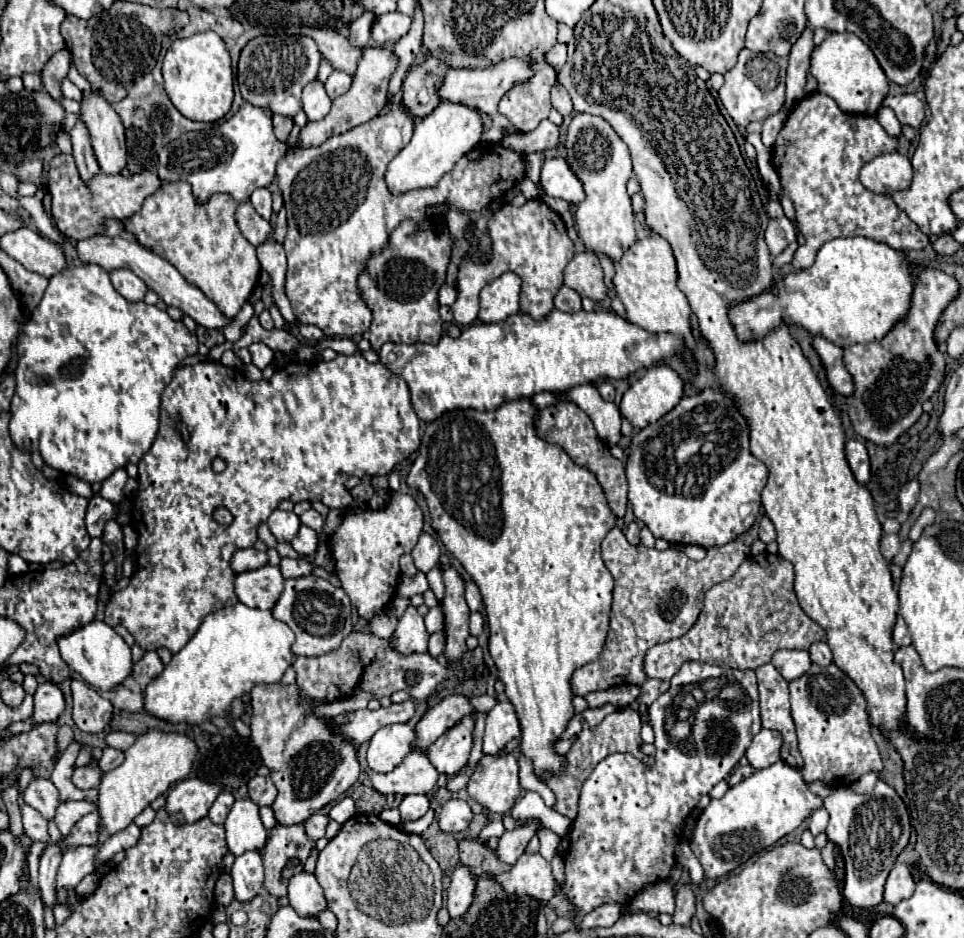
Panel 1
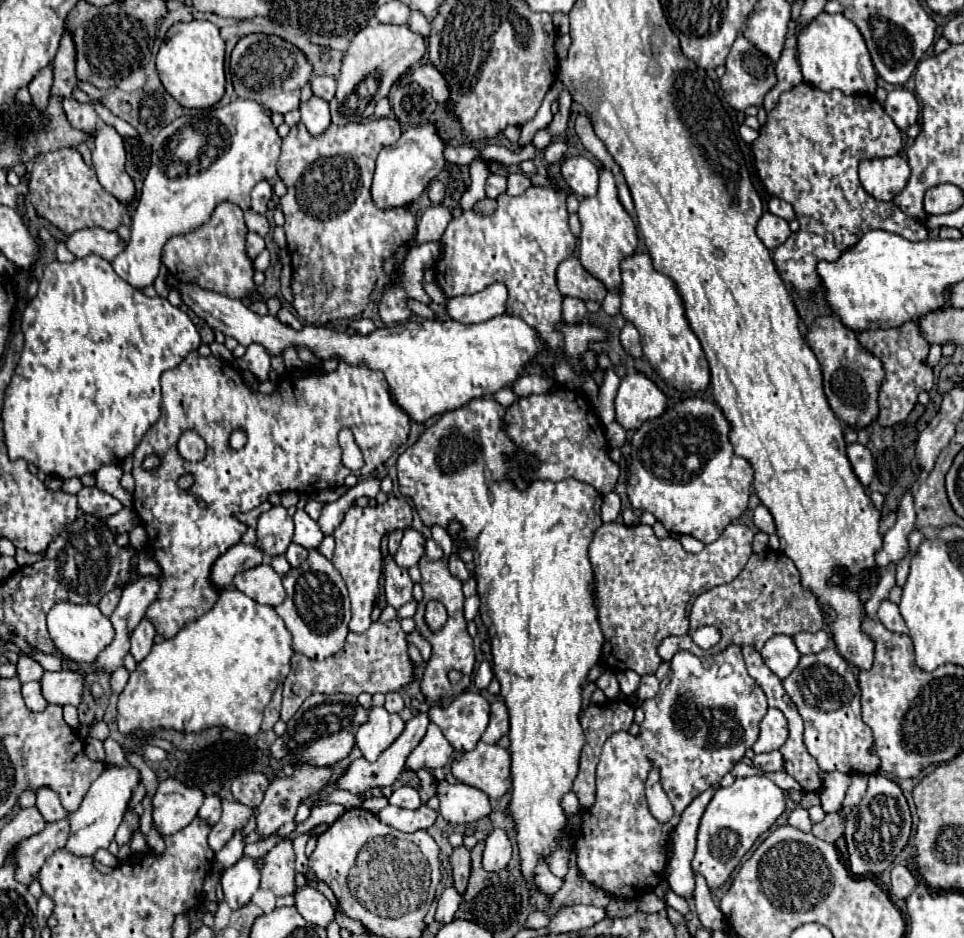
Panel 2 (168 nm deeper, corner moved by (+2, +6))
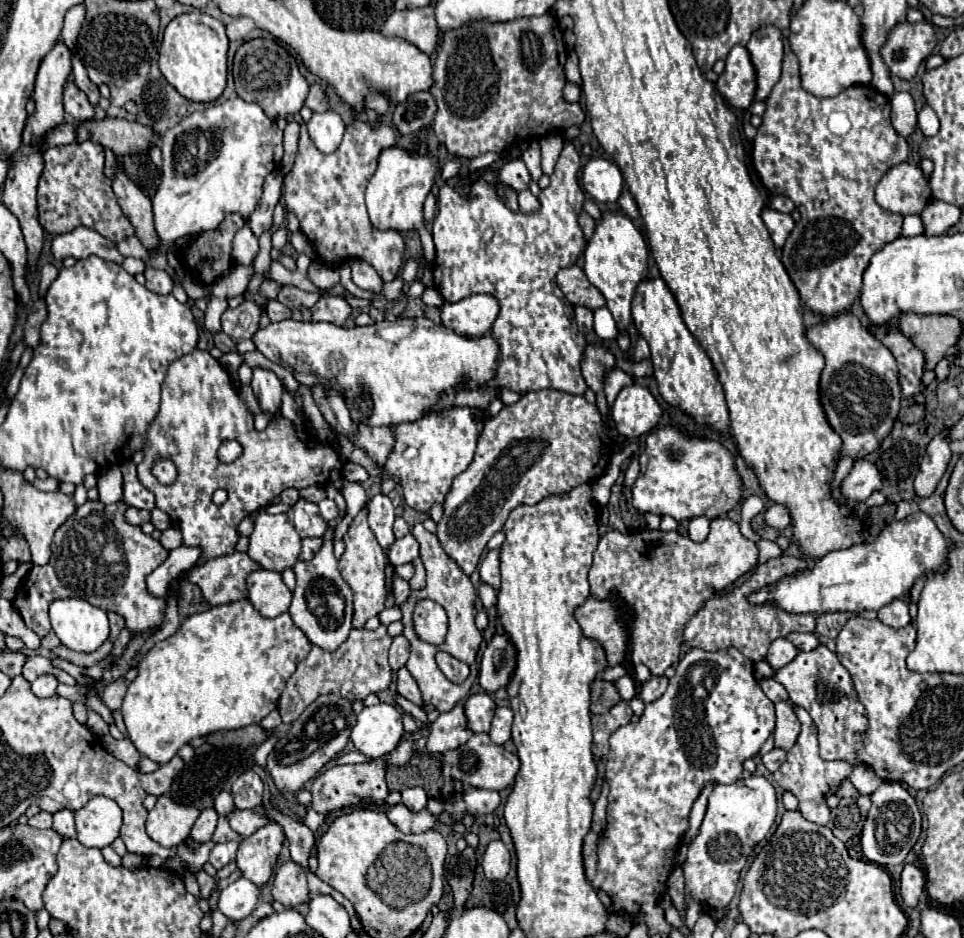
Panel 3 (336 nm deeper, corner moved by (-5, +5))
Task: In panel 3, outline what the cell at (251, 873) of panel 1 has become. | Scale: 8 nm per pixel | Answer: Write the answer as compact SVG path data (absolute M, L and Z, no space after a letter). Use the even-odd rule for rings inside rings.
M240 877L220 891L218 911L222 911L230 921L242 921L254 911L258 897L260 889L252 881Z

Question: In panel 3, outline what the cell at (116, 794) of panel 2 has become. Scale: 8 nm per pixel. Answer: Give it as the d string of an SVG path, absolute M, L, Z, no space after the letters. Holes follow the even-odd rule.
M92 797L88 805L76 811L76 839L86 847L110 845L118 837L120 825L122 809L108 797Z

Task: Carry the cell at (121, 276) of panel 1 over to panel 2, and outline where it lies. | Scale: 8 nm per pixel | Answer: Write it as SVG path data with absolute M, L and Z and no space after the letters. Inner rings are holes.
M237 98L231 104L217 108L217 120L219 124L223 124L221 128L229 132L229 144L225 152L221 152L211 162L209 168L203 168L203 172L191 174L187 172L189 164L171 158L169 142L173 136L179 134L179 130L183 130L185 124L181 122L181 118L165 126L155 138L151 152L151 168L143 182L141 200L131 224L131 240L125 252L121 252L111 262L117 276L137 290L151 286L159 276L161 248L171 236L185 234L197 226L203 226L209 220L213 208L223 200L229 200L247 210L251 188L259 180L269 180L277 176L275 164L281 154L281 136L277 134L277 128L273 126L261 104Z

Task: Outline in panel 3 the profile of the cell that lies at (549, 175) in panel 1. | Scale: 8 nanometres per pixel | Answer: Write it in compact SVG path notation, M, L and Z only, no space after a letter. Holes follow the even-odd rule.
M608 159L588 161L582 169L582 183L584 189L600 203L614 203L624 189L622 171Z

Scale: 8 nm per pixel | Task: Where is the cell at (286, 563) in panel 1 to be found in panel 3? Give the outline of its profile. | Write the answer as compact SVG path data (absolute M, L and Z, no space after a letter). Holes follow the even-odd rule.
M306 537L306 539L302 539L300 559L302 561L310 561L316 555L316 551L320 549L320 545L322 545L322 537Z

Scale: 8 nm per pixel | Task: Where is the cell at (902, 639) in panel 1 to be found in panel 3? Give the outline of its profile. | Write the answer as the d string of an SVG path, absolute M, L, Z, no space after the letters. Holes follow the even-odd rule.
M894 601L878 611L878 619L888 627L906 627L910 623L908 605L904 601Z

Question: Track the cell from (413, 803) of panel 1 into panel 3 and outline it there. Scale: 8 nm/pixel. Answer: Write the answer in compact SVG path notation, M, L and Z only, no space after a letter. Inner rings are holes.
M412 787L412 789L402 791L402 803L412 811L426 809L426 801L428 801L428 797L422 787Z

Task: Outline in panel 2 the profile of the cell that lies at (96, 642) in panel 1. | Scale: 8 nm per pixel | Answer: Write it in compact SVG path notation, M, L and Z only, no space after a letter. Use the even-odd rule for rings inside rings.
M67 602L55 604L51 608L51 612L47 614L47 628L49 628L55 648L63 656L67 656L79 664L93 666L97 662L97 656L113 642L111 620L105 614L101 614L101 610L97 606L91 606L91 604L83 604L83 606L75 606L75 604L67 604Z

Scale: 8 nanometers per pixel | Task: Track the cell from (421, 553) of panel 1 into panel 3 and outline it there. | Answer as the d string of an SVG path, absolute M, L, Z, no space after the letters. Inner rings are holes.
M408 533L402 539L396 539L390 547L388 547L388 561L396 567L396 565L404 565L410 563L412 559L418 557L418 541Z

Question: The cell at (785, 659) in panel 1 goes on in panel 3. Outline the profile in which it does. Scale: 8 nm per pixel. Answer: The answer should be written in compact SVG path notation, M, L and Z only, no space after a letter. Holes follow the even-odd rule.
M776 639L770 649L768 649L768 655L766 655L766 661L770 663L770 667L774 671L782 669L784 665L788 665L794 657L798 655L798 649L788 641L788 639Z

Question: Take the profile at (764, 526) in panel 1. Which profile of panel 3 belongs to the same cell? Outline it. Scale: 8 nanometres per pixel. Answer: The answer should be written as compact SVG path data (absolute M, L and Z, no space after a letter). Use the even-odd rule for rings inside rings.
M772 505L766 511L766 523L772 525L772 527L776 527L776 529L786 529L792 523L788 507L784 507L784 505Z

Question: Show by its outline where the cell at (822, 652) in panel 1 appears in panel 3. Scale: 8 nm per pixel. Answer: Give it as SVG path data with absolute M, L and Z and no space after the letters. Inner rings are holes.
M790 633L786 639L788 639L798 651L812 651L816 645L820 645L814 633Z

